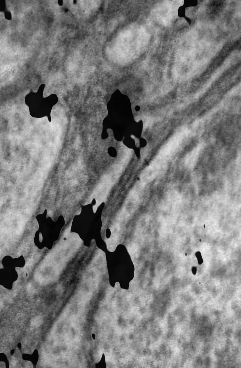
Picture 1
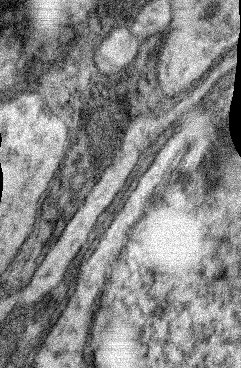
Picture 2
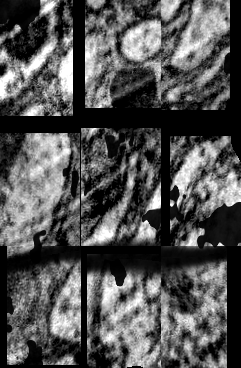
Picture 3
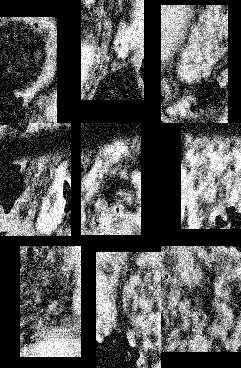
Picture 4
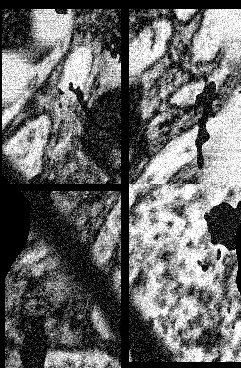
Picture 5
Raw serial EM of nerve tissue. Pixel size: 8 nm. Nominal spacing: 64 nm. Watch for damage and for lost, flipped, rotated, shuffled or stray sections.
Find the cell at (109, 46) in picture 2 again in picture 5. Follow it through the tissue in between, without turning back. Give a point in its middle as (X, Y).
(151, 44)

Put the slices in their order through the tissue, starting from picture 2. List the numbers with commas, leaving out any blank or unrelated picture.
2, 1, 3, 4, 5

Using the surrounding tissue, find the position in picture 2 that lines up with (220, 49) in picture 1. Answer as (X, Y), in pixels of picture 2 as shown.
(219, 50)

